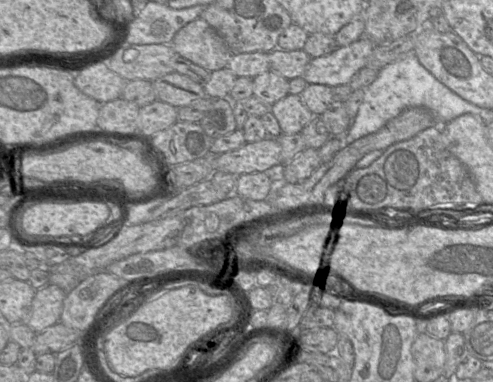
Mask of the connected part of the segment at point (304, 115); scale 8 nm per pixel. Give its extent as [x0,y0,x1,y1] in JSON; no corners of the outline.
[271,94,314,134]

